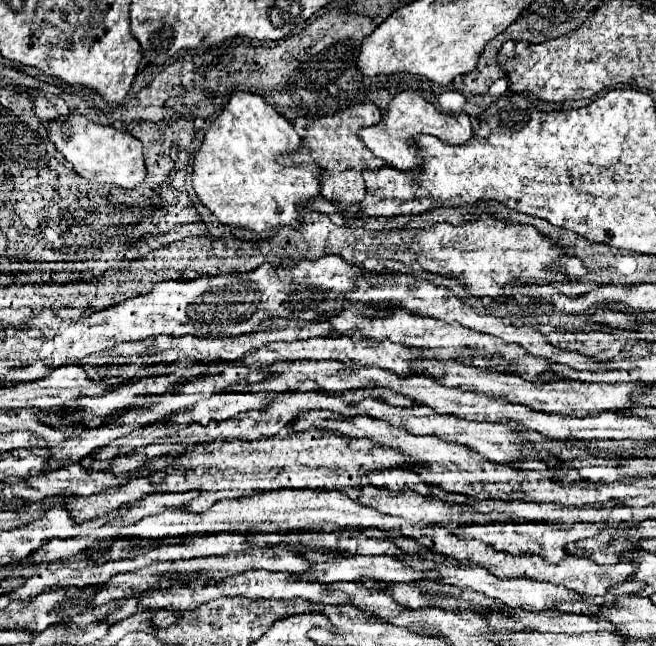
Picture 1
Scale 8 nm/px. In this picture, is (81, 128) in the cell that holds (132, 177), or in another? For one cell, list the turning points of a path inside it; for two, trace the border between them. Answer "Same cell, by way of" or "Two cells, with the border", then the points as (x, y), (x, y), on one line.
Same cell, by way of (131, 178), (99, 150)

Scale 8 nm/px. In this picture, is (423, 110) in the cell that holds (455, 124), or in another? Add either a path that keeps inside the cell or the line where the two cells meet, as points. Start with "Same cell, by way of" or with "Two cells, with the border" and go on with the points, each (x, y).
Same cell, by way of (437, 118)

